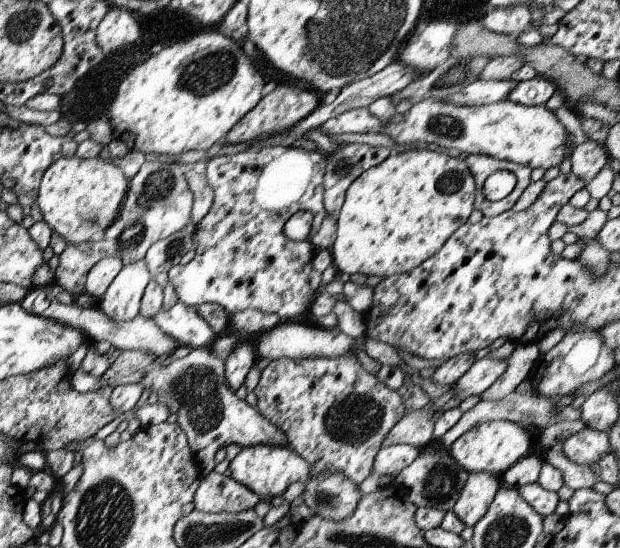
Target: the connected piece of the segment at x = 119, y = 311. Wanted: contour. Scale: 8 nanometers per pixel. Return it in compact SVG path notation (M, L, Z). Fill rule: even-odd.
M144 260L133 261L127 266L122 266L121 272L115 276L115 280L109 284L109 288L103 293L103 300L96 305L113 322L129 322L139 314L141 298L151 279L152 276L149 274Z

